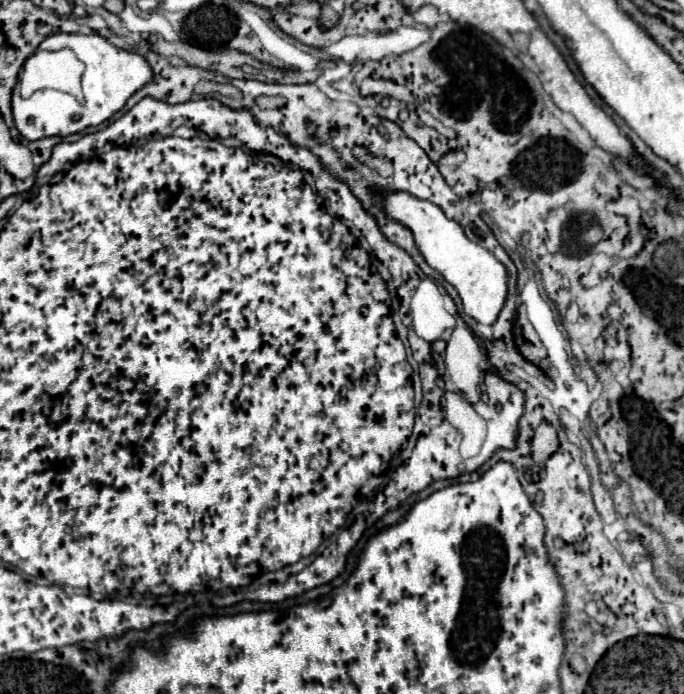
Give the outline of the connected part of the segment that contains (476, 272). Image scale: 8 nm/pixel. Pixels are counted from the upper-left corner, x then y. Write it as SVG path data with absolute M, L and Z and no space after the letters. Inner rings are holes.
M390 191L382 195L380 207L388 219L398 221L412 231L416 247L426 259L426 263L438 273L442 273L442 277L448 283L452 283L460 293L460 299L464 303L464 313L476 319L478 323L492 325L506 297L508 275L504 265L488 249L470 241L456 221L448 219L438 205L426 199L418 199L406 191Z

